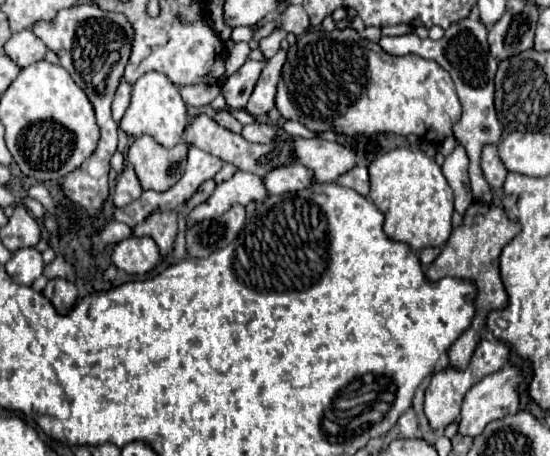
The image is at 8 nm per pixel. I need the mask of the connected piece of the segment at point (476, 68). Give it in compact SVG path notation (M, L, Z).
M462 18L460 22L454 22L444 38L440 40L430 40L430 38L418 38L414 32L412 34L404 34L404 36L382 36L380 38L380 46L384 52L392 54L392 56L406 56L406 54L418 54L422 58L430 58L436 60L454 80L456 84L456 92L462 104L462 116L460 120L452 126L454 136L458 140L460 146L466 148L466 154L470 158L470 188L474 194L476 202L482 204L490 204L492 202L492 192L482 176L480 170L480 154L482 148L488 144L496 144L500 140L502 134L502 126L498 122L496 110L494 110L494 74L498 68L498 60L490 58L488 52L488 44L486 44L486 26L480 20L474 18Z

